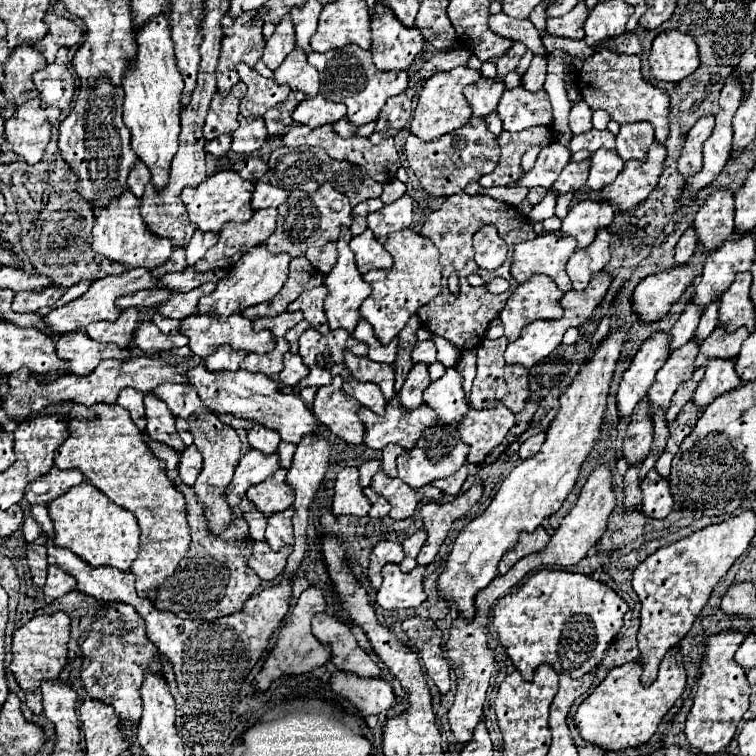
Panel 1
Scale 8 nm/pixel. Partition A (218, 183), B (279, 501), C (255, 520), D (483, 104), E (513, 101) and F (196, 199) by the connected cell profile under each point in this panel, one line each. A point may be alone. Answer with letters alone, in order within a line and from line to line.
A F
B
C
D
E

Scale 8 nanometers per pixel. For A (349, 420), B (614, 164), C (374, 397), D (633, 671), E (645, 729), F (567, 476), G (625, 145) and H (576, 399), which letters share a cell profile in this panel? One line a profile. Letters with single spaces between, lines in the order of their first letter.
A
B
C
D E
F H
G

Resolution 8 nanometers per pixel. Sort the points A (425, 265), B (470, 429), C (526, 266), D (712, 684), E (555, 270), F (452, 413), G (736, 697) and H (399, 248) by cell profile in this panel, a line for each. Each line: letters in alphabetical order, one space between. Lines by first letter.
A H
B
C E
D G
F

